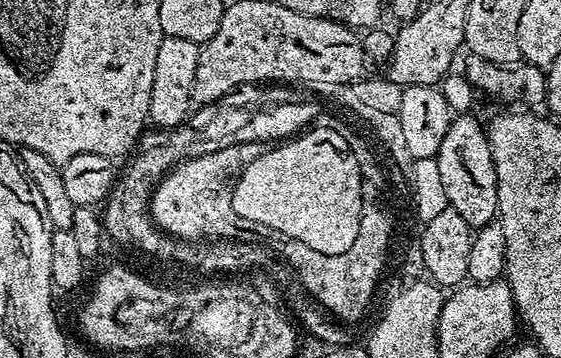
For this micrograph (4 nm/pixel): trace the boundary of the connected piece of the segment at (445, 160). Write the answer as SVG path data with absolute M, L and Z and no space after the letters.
M470 113L456 115L438 148L439 178L448 207L457 211L472 230L485 227L498 217L496 167L486 127Z

